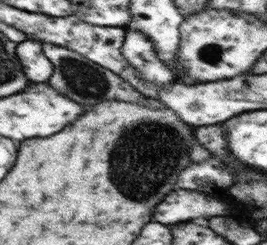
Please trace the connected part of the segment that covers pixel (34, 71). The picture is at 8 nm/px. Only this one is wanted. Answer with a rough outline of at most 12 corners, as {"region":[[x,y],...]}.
{"region":[[36,40],[16,48],[24,74],[32,82],[46,82],[54,66]]}

